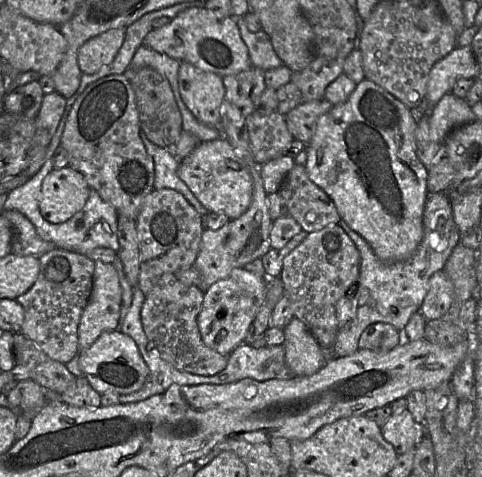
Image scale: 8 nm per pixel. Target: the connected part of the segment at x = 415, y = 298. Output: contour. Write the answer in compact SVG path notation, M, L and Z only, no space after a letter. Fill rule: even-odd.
M428 192L423 212L422 241L414 254L408 260L402 262L386 263L381 261L376 256L369 243L360 234L351 229L345 221L341 220L339 225L351 238L360 255L360 270L358 281L356 285L348 291L348 294L342 297L336 304L338 325L340 322L348 321L350 339L352 339L351 345L345 346L344 350L339 350L340 357L345 357L359 350L358 343L360 336L363 331L371 324L379 322L391 324L403 334L403 330L409 322L411 316L416 312L419 312L421 309L423 300L428 291L429 279L435 272L444 269L453 249L460 243L462 235L460 234L454 221L448 195L442 192Z

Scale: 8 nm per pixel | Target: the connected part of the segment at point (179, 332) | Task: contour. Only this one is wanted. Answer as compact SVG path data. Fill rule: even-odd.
M163 274L145 296L140 316L143 330L161 358L174 368L191 374L211 376L221 372L229 355L222 355L206 346L197 324L204 292L195 285L179 281L174 274Z

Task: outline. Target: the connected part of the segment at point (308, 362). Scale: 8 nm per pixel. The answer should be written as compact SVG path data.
M293 318L284 328L285 362L289 370L297 377L310 376L327 364L323 348L307 326L299 319Z

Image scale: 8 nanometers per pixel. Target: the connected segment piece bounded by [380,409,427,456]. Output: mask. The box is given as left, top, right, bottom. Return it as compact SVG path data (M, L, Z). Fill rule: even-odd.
M408 409L393 413L380 429L384 439L393 446L398 456L420 444L427 434L424 424L415 422Z

